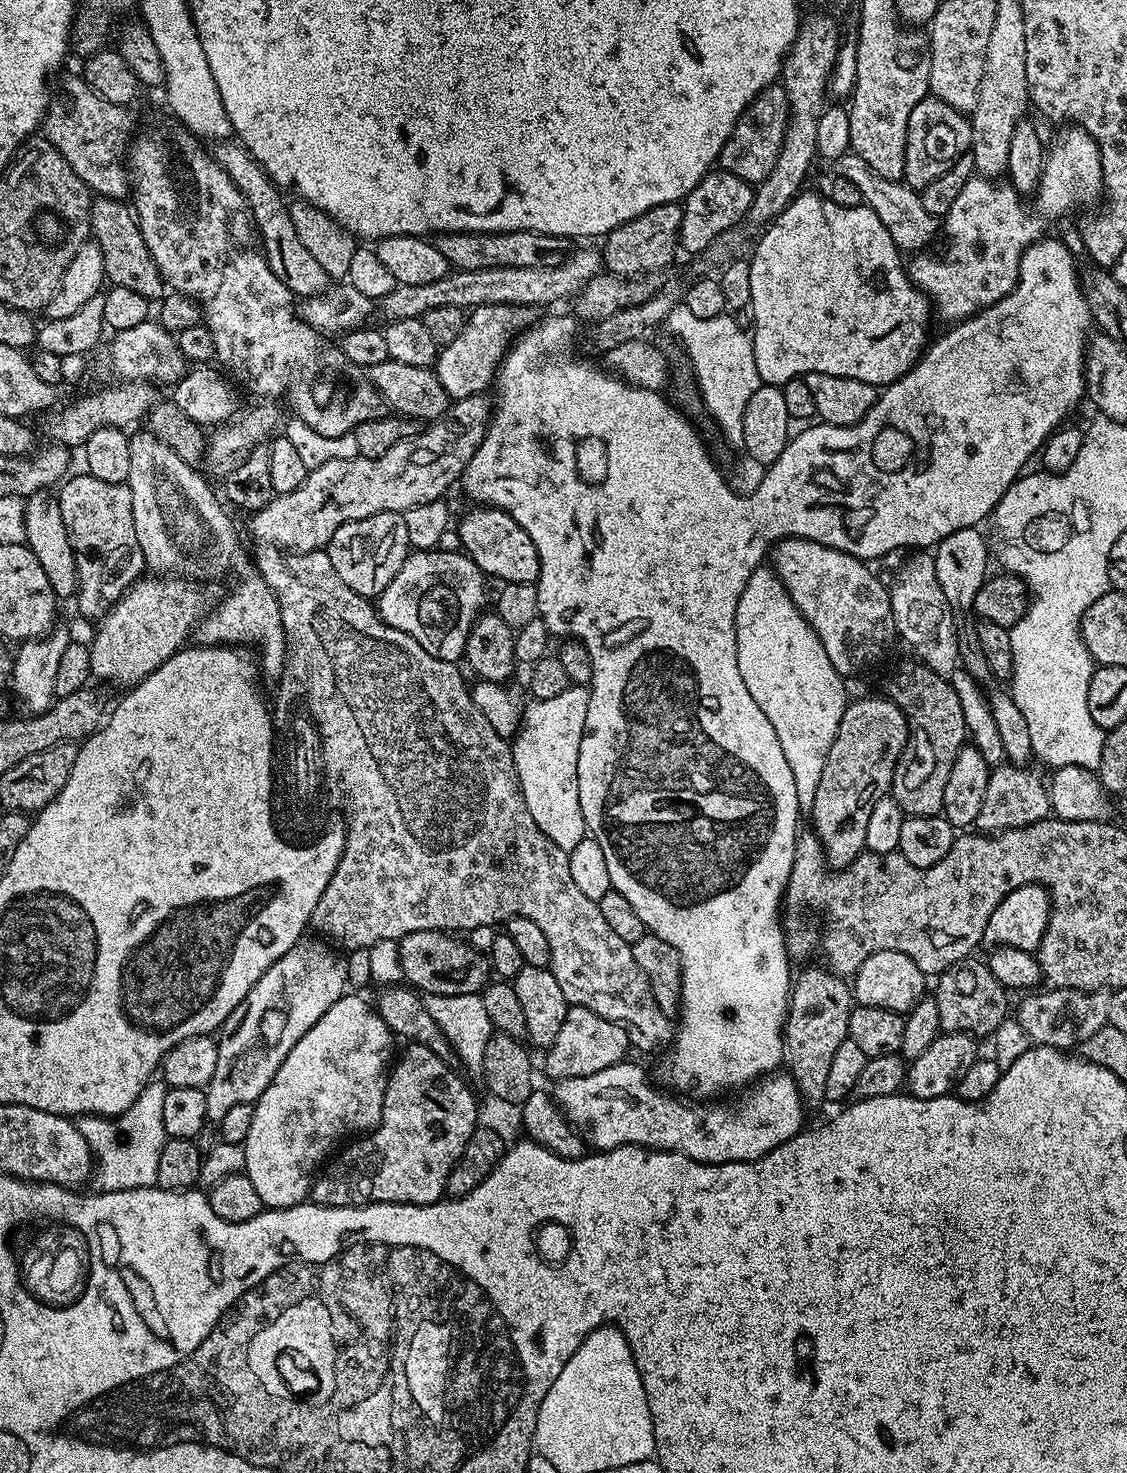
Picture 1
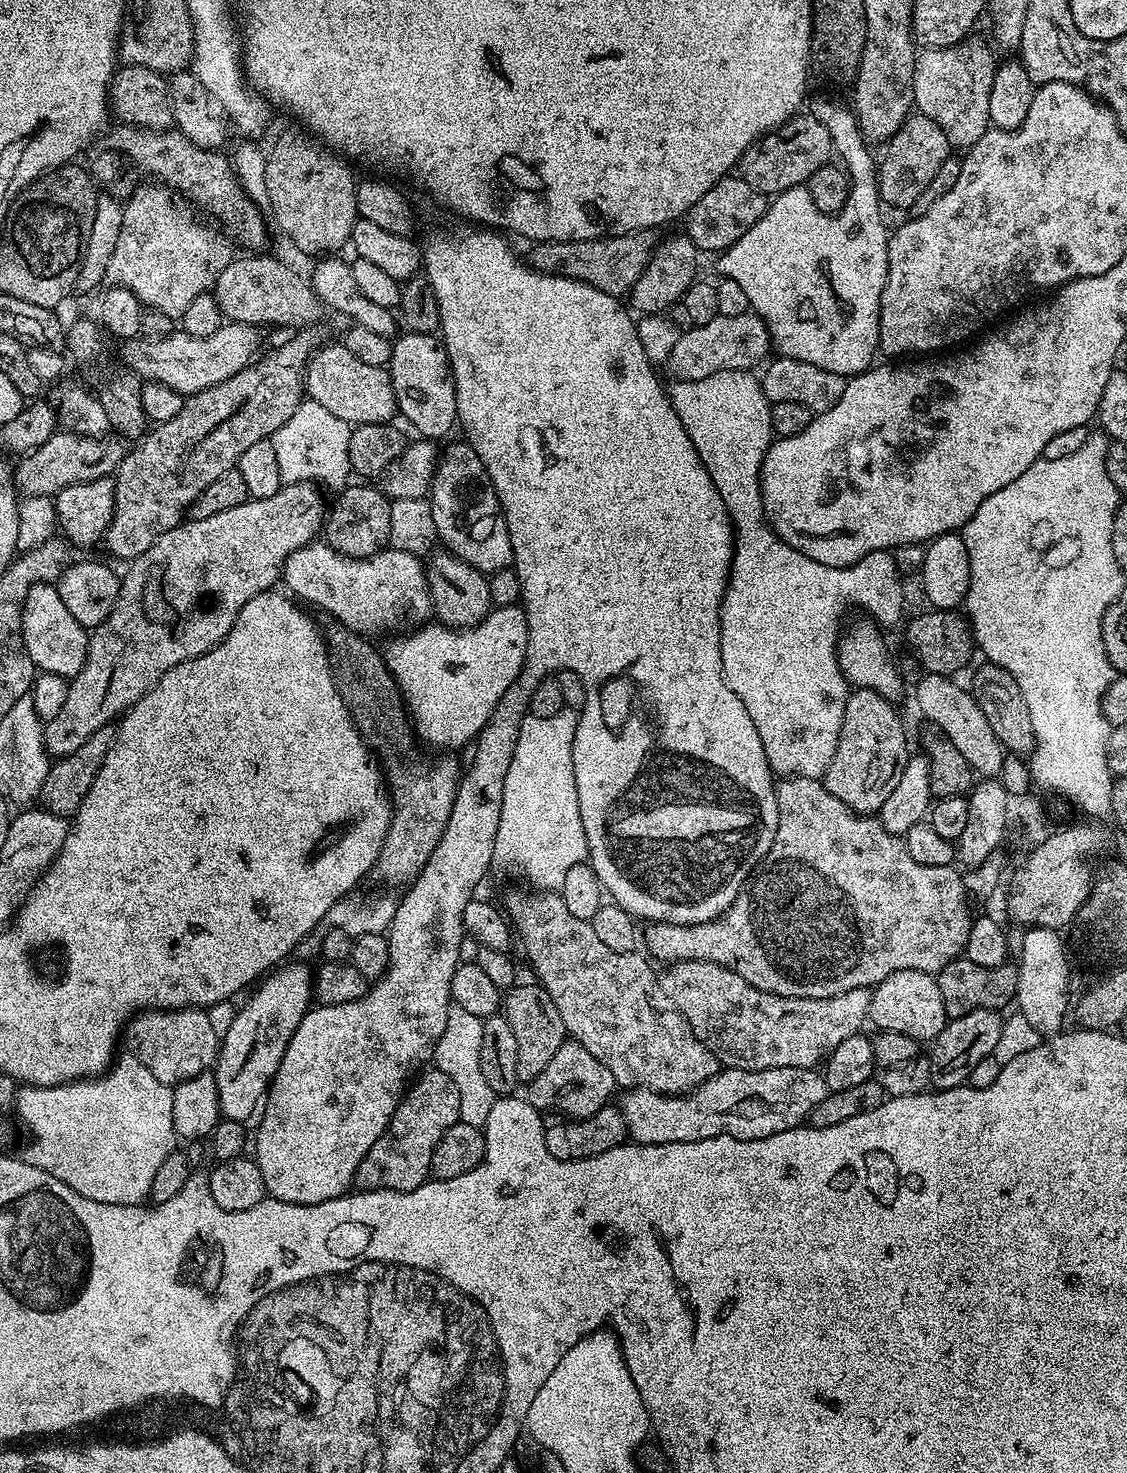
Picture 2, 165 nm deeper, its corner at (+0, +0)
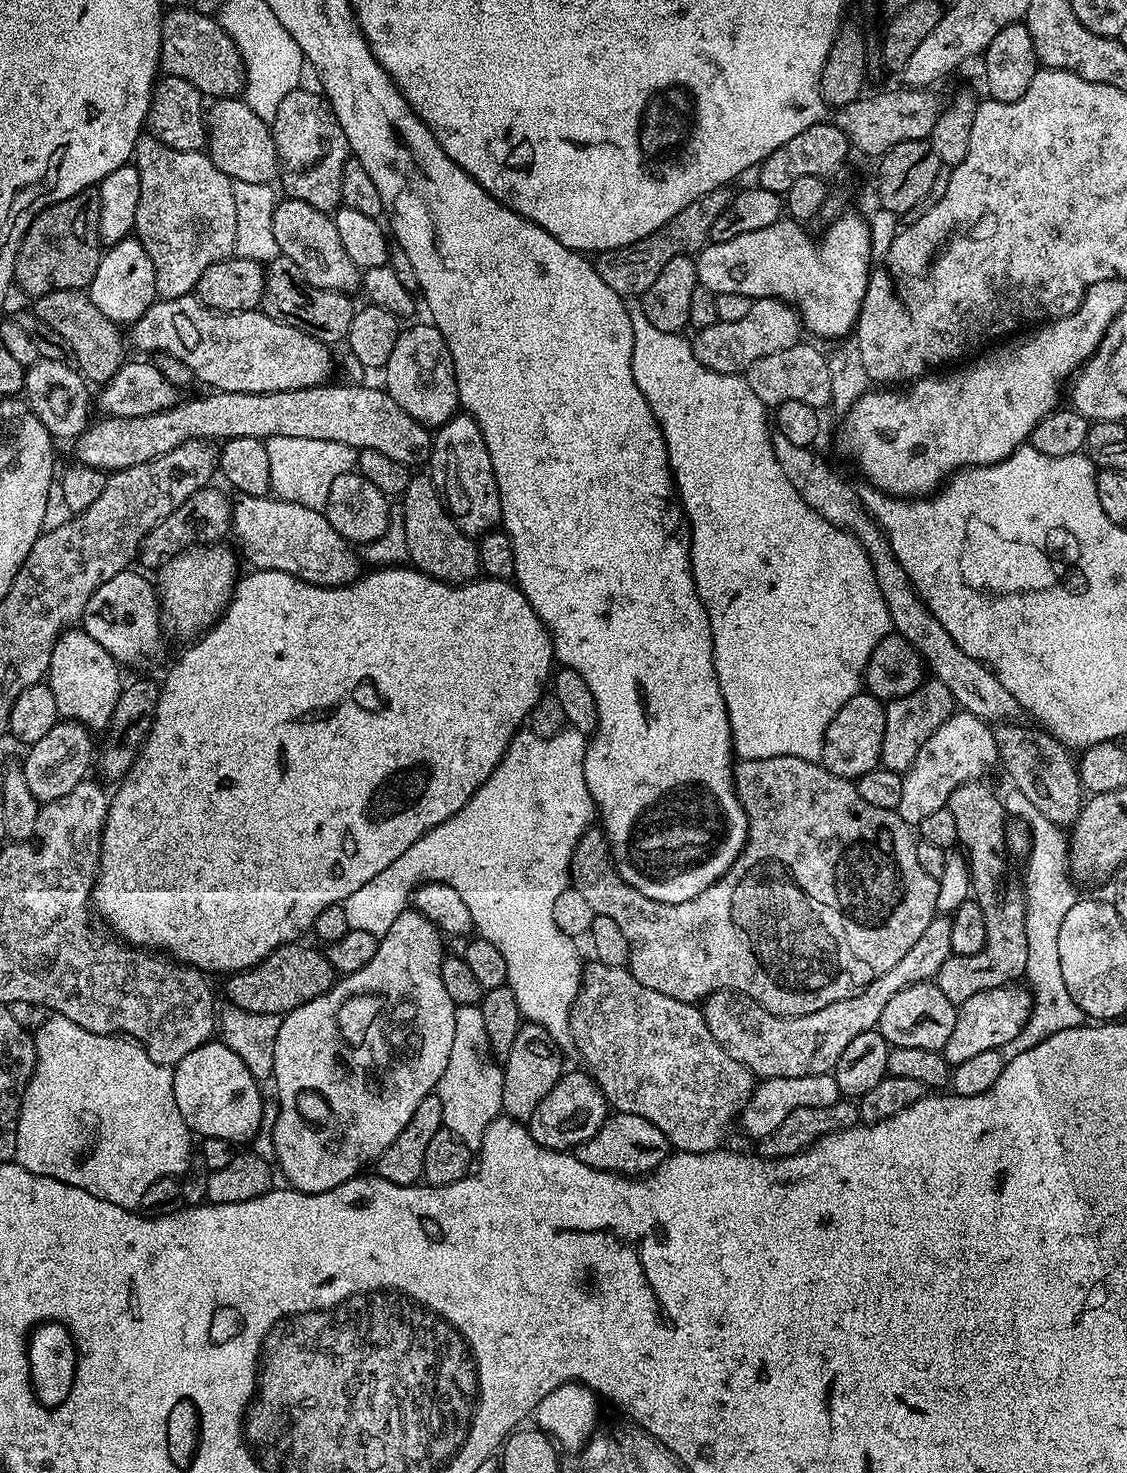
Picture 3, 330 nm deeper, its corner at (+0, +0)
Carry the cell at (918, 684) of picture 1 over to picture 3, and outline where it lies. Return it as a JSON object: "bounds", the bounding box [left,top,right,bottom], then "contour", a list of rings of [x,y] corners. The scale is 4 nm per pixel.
{"bounds":[934,780,1028,1005],"contour":[[[968,780],[954,794],[950,794],[947,807],[950,814],[954,814],[954,826],[958,826],[958,844],[964,856],[967,857],[969,878],[971,880],[971,895],[982,906],[982,918],[986,918],[986,946],[978,950],[978,954],[969,956],[951,956],[942,962],[942,970],[938,970],[934,983],[950,1002],[959,1005],[966,1002],[966,998],[974,998],[974,994],[982,994],[982,990],[1006,988],[1017,983],[1026,970],[1028,947],[1026,946],[1026,904],[1024,903],[1024,889],[1019,883],[1008,881],[1008,864],[1004,856],[1009,855],[1007,846],[1007,828],[1010,816],[1005,812],[1004,801],[990,785],[980,780]]]}

